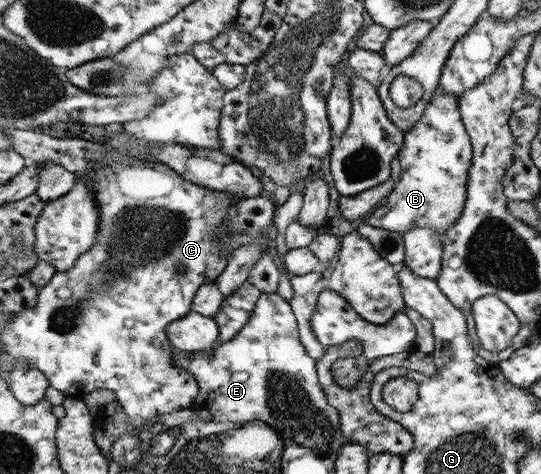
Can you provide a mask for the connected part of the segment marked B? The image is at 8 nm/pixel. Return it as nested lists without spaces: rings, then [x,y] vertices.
[[[445,92],[434,94],[425,110],[425,116],[410,130],[404,131],[404,142],[400,146],[398,158],[402,168],[400,181],[392,184],[393,189],[386,202],[374,210],[374,214],[366,220],[365,224],[403,234],[416,227],[428,227],[436,229],[438,234],[444,236],[450,225],[462,216],[468,196],[469,168],[473,162],[473,143],[465,128],[465,121],[461,117],[459,98]]]

